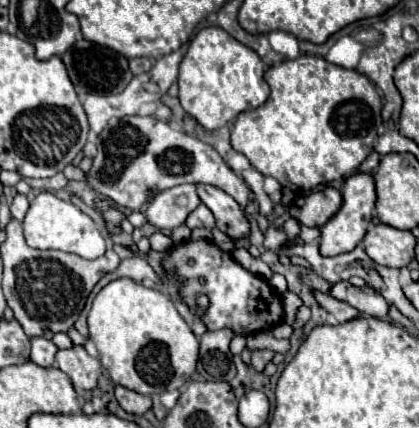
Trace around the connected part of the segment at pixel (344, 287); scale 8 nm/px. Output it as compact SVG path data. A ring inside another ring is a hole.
M338 281L330 287L330 297L344 301L360 311L360 315L372 315L372 317L386 317L388 303L374 291L372 287L354 287L348 281Z

